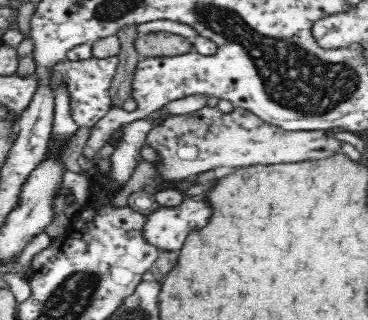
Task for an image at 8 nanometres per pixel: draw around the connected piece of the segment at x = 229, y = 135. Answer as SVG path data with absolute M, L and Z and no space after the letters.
M205 106L191 114L174 115L148 132L145 143L162 156L162 164L156 166L159 179L166 185L182 185L186 179L193 179L203 172L217 167L246 168L256 165L280 165L282 163L302 163L304 161L326 161L336 153L342 153L343 141L334 135L335 131L286 131L262 121L256 114L240 108L222 114L217 107Z

